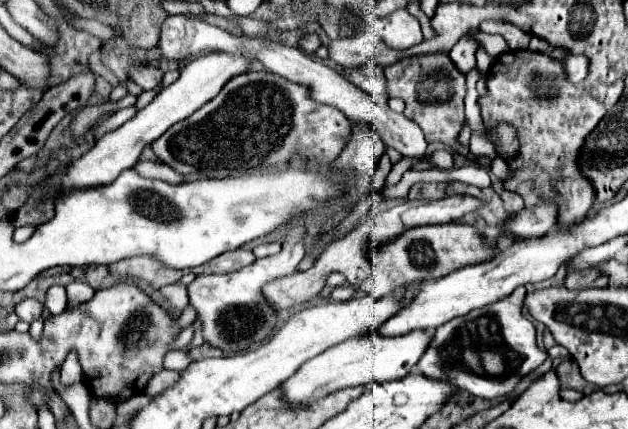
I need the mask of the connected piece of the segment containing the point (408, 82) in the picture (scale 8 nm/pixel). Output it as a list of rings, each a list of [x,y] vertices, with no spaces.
[[[429,53],[401,59],[399,63],[385,67],[385,79],[389,97],[399,97],[405,101],[405,117],[421,127],[427,143],[443,143],[461,155],[469,153],[469,147],[461,145],[457,139],[465,123],[465,75],[451,63],[447,53]]]

